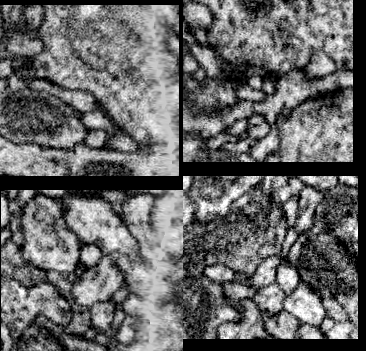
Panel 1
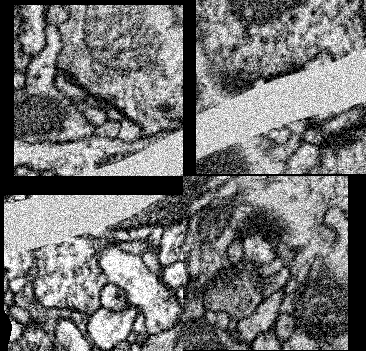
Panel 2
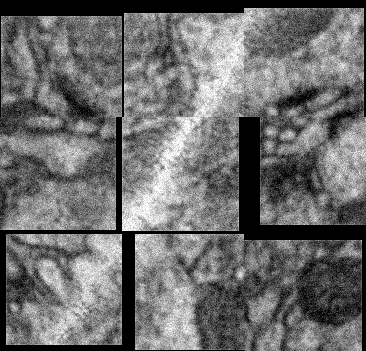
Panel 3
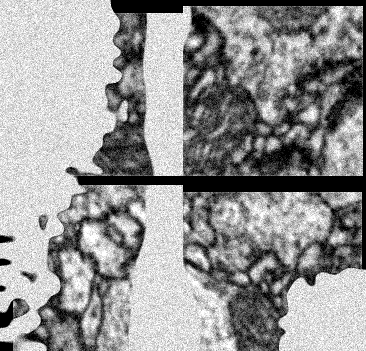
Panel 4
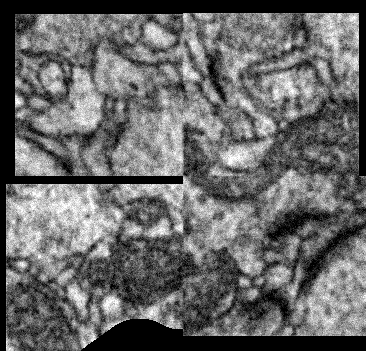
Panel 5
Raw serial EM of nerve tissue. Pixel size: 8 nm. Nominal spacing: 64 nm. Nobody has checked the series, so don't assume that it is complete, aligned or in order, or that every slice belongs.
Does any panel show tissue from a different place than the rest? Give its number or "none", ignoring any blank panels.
none

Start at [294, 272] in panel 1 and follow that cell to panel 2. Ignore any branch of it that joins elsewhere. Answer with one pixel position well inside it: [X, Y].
[286, 325]

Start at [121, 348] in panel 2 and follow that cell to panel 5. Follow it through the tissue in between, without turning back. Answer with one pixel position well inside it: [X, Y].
[95, 155]

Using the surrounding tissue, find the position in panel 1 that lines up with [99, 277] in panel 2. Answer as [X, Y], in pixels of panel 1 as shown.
[80, 240]

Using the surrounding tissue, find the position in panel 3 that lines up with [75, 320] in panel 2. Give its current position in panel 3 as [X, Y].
[58, 260]

